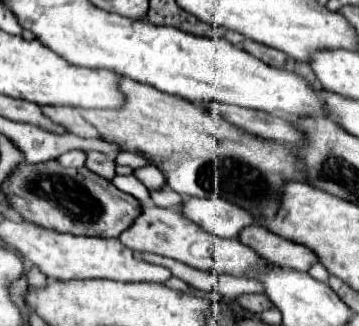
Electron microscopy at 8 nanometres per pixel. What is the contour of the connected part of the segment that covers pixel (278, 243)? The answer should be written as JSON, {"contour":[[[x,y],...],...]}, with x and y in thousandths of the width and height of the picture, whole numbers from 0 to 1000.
{"contour":[[[716,687],[688,693],[682,712],[666,718],[666,736],[682,755],[705,761],[749,810],[766,810],[783,822],[855,834],[889,798],[883,779],[872,767],[861,767],[855,755],[783,730]]]}

